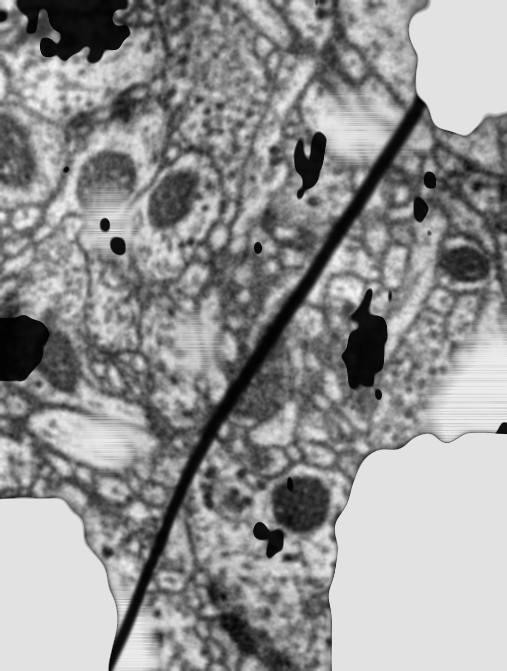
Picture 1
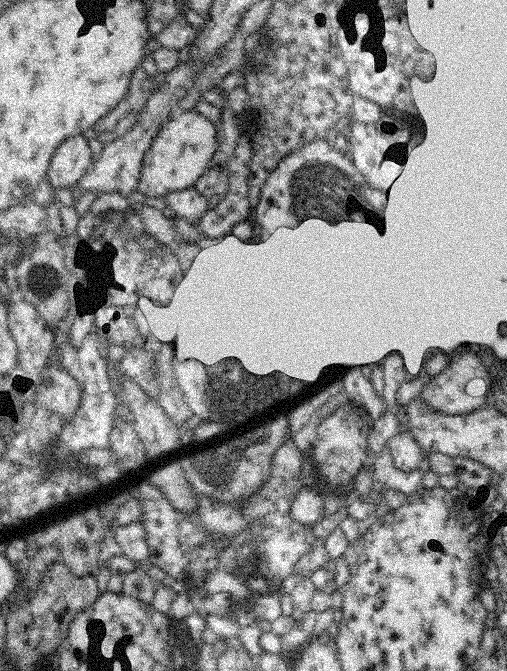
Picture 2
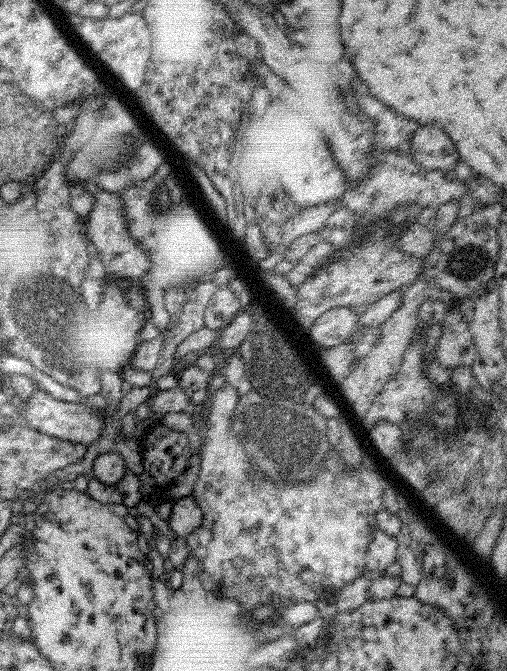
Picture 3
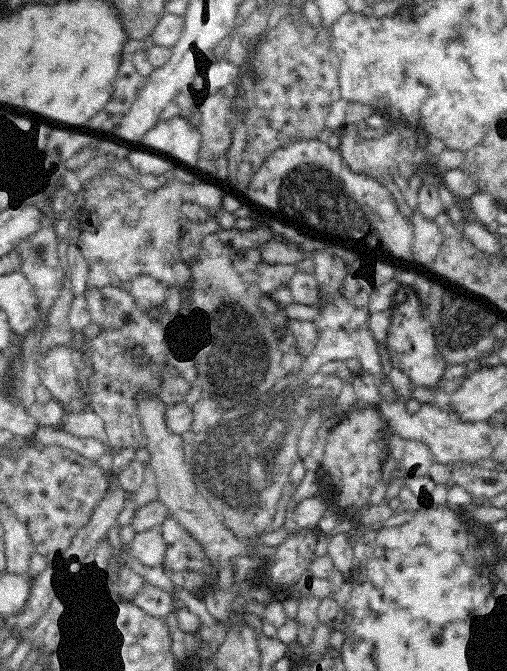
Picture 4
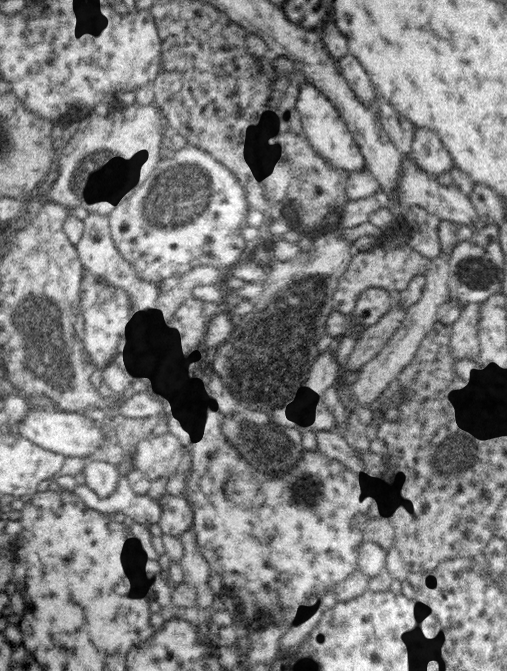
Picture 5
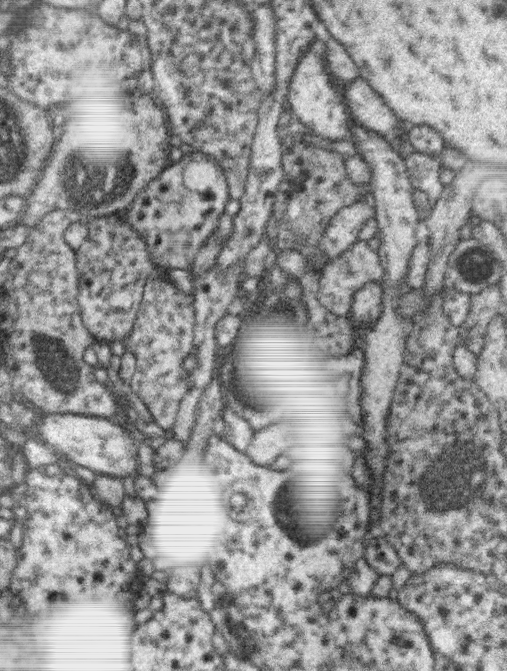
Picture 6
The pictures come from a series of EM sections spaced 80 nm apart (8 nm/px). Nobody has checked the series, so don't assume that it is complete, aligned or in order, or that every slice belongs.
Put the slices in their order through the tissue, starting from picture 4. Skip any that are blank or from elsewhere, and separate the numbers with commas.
4, 2, 3, 5, 1, 6

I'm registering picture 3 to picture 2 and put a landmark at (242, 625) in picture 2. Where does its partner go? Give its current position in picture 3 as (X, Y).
(257, 633)

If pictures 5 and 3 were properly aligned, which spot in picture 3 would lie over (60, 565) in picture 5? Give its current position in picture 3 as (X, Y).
(71, 557)

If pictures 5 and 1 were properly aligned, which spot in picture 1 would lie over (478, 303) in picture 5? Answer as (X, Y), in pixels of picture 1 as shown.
(468, 295)

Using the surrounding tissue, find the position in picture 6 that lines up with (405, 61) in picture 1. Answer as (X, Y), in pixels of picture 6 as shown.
(386, 55)

